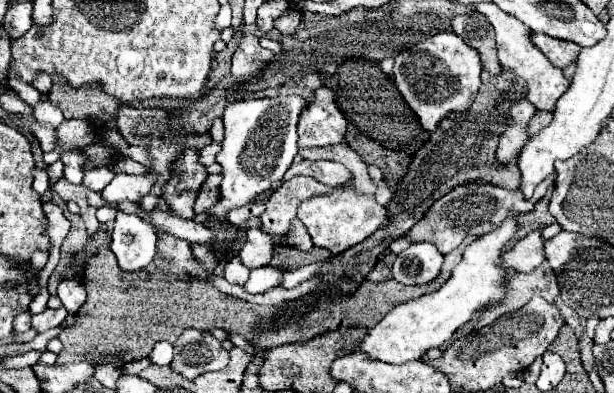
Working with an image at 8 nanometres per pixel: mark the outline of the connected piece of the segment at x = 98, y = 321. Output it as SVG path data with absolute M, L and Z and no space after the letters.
M105 247L99 249L99 255L87 259L85 281L83 281L87 289L87 301L81 305L81 309L75 315L77 323L59 335L65 351L59 353L57 363L87 361L93 367L111 363L123 369L123 365L131 361L149 357L157 341L163 339L175 343L177 337L189 327L201 331L219 327L231 333L239 333L247 341L255 343L261 351L285 343L305 343L317 335L341 327L363 327L369 331L397 303L403 303L407 299L417 299L425 293L437 291L451 277L453 267L461 261L461 249L447 253L439 277L419 287L405 287L395 279L387 279L381 283L373 283L365 279L353 291L351 297L333 295L325 299L321 295L313 295L313 299L297 299L297 301L287 301L271 307L253 305L243 299L219 293L219 289L201 283L197 279L191 279L181 269L175 269L175 265L171 265L169 261L165 259L155 259L155 261L163 261L163 263L161 265L151 263L137 273L125 273L119 269L115 255Z

